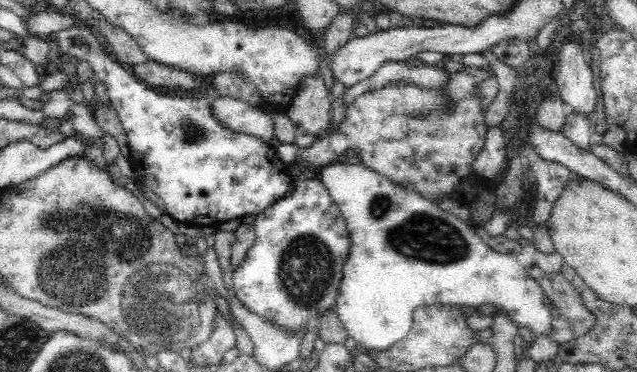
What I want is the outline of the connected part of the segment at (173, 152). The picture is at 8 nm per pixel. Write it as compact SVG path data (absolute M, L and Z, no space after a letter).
M77 25L56 32L59 49L73 55L81 62L88 62L94 69L94 81L103 81L109 92L112 108L125 125L131 145L131 162L140 181L155 191L165 205L165 213L179 223L193 226L213 226L230 219L251 219L263 209L287 195L291 179L288 164L282 163L276 149L252 134L242 134L222 126L212 116L212 109L205 97L171 97L159 95L139 83L135 75L127 75L123 65L109 53L100 36L89 26Z

